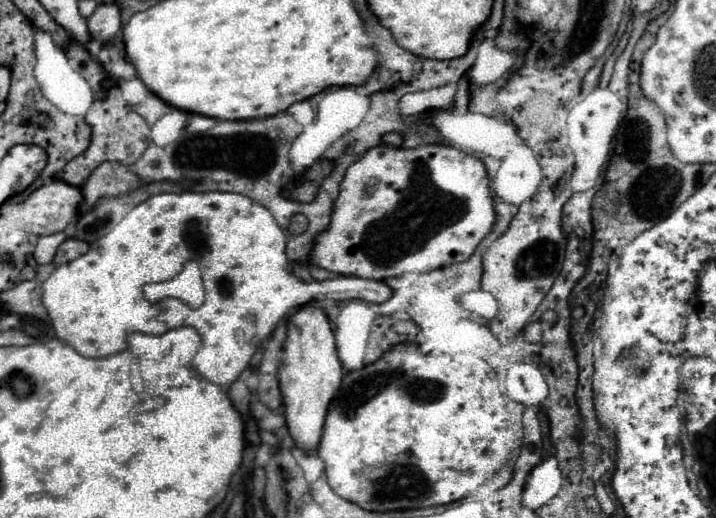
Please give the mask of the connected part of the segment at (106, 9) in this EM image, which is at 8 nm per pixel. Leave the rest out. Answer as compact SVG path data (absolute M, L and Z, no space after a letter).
M114 2L98 4L94 14L88 18L88 30L90 30L92 40L108 42L118 34L120 28L122 28L122 24L120 24L120 8Z

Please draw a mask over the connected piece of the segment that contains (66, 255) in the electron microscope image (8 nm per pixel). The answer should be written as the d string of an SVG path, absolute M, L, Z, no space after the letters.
M68 238L66 242L60 244L60 248L56 252L56 258L54 258L54 264L60 266L64 262L72 262L78 256L86 254L88 250L90 250L90 244L88 242L82 242L82 240L76 240L76 238Z

